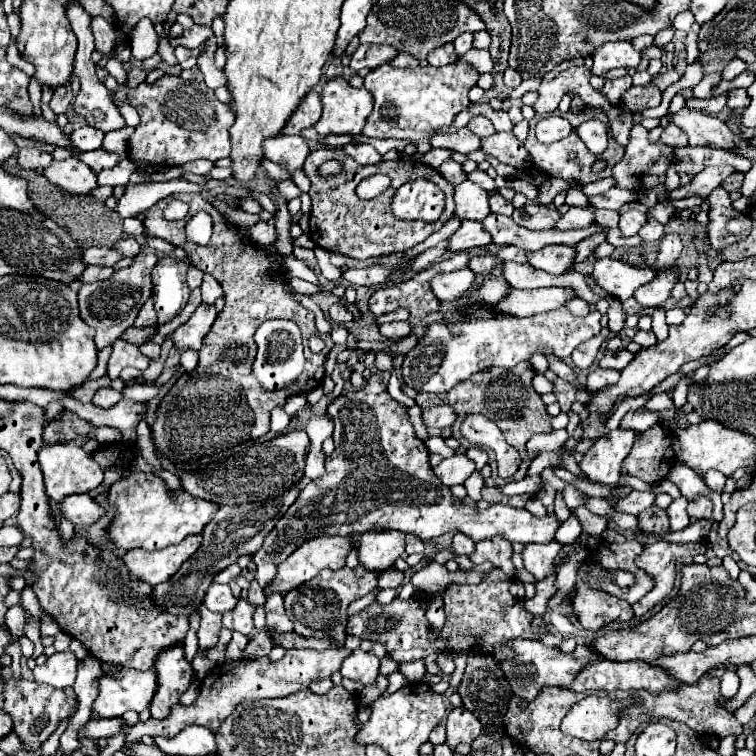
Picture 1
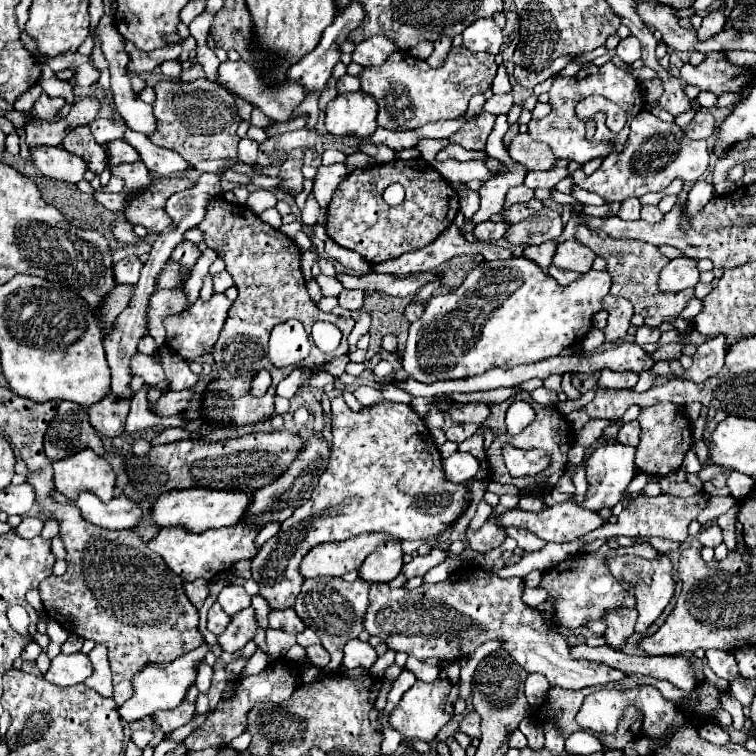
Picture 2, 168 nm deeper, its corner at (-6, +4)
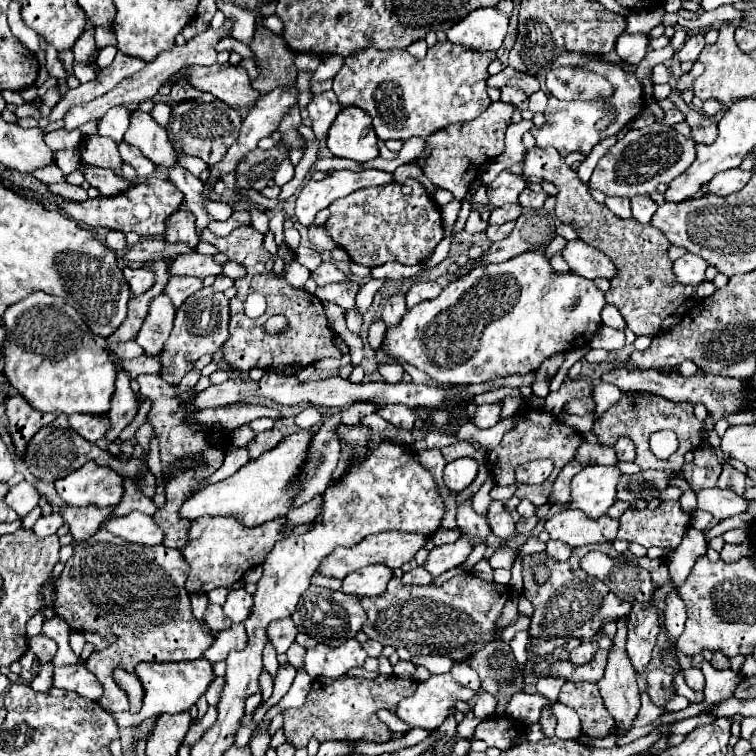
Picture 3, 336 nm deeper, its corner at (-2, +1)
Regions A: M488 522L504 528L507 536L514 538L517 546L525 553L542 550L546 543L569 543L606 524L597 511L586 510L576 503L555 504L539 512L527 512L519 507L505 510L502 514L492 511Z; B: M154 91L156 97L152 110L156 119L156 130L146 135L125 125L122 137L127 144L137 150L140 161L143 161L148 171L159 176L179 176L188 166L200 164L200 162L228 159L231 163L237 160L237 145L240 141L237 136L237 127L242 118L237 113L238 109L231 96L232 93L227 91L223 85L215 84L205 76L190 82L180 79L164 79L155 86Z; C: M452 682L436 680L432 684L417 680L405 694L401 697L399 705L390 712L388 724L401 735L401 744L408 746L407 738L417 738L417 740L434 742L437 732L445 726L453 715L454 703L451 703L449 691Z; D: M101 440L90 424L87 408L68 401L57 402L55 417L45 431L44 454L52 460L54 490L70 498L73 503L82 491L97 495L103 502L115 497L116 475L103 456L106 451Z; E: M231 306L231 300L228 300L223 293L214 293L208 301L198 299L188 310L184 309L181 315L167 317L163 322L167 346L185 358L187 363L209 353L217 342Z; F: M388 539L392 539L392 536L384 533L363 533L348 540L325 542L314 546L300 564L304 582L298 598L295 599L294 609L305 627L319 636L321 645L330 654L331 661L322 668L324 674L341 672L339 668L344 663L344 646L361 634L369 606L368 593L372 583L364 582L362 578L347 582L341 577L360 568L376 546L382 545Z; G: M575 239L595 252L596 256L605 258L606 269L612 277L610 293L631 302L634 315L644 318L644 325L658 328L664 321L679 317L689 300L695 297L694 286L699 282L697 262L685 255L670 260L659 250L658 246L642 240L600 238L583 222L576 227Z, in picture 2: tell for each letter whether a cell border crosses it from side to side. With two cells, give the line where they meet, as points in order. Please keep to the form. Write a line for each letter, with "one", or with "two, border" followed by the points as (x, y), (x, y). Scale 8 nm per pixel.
A: two, border (505, 529), (508, 526), (513, 526), (530, 530), (545, 543)
B: two, border (148, 135), (147, 137), (153, 143), (176, 151), (189, 165)
C: one
D: two, border (102, 455), (97, 454), (92, 449), (83, 448), (71, 455), (52, 461)
E: one
F: two, border (340, 577), (323, 575), (304, 579)
G: two, border (670, 261), (658, 274), (658, 288), (666, 292), (680, 291), (686, 288), (692, 289)

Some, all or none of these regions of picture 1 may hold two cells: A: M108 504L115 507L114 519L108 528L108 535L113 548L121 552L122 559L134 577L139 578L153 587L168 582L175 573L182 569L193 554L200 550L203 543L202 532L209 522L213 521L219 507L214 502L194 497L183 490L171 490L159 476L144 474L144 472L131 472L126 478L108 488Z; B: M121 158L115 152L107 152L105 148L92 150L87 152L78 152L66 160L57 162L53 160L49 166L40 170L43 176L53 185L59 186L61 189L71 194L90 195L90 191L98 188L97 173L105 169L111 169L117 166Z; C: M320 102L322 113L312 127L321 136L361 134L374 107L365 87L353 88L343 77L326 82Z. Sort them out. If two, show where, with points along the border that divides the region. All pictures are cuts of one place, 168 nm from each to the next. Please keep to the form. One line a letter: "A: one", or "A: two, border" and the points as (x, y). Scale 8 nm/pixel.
A: two, border (201, 534), (189, 534), (178, 543), (159, 549), (133, 547), (122, 554)
B: two, border (75, 156), (86, 164), (96, 173)
C: one

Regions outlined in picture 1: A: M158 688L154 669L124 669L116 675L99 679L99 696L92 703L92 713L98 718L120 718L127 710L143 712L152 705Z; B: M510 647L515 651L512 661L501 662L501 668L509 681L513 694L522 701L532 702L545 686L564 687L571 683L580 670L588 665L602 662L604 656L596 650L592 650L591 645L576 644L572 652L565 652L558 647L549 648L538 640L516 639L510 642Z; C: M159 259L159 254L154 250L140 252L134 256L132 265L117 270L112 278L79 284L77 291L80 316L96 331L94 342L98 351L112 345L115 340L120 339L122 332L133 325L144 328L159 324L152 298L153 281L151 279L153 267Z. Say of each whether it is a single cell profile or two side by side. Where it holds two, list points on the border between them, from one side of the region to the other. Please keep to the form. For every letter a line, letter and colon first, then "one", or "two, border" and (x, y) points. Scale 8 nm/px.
A: one
B: one
C: two, border (151, 297), (142, 304), (136, 313), (133, 320), (134, 324)

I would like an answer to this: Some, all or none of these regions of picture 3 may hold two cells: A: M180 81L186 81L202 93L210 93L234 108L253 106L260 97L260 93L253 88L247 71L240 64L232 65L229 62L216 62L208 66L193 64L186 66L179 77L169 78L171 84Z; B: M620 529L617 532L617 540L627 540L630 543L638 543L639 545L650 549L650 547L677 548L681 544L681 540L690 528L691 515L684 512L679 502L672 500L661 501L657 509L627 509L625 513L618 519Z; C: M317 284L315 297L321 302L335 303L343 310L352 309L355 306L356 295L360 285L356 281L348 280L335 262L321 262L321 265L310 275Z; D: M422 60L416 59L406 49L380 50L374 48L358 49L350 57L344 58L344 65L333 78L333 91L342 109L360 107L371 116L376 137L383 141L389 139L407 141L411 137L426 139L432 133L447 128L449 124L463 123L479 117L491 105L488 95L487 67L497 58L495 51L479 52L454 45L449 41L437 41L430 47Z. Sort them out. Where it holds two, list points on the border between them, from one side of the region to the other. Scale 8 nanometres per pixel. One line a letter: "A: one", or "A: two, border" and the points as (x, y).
A: one
B: one
C: two, border (347, 280), (328, 282), (319, 287)
D: one

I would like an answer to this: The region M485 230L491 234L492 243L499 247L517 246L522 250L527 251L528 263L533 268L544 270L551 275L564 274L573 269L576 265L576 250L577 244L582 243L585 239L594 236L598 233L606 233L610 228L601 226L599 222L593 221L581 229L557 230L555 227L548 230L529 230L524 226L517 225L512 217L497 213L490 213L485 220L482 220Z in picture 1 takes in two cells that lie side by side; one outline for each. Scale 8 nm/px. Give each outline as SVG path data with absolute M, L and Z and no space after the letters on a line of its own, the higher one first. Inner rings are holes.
M490 213L482 220L485 230L491 234L492 243L499 247L517 246L522 250L535 252L545 246L567 245L577 247L585 239L598 233L606 233L610 228L601 226L593 221L581 229L557 230L555 227L548 230L529 230L517 225L512 217L497 213Z
M567 245L545 246L535 252L527 251L527 257L533 268L551 275L564 274L576 265L575 247Z

